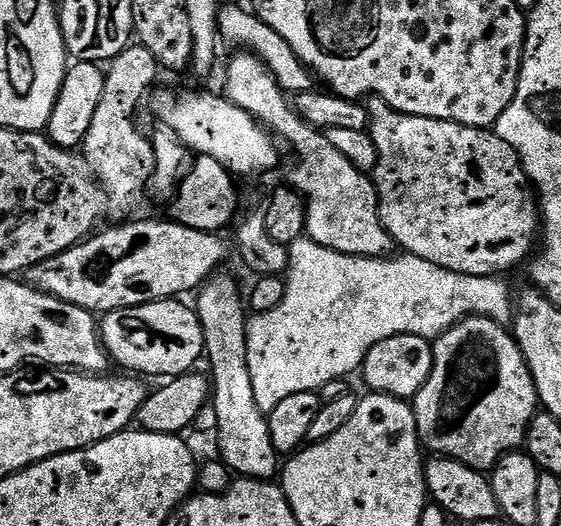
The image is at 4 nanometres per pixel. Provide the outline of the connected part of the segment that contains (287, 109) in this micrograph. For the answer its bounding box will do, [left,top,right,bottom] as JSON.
[224,54,395,257]

